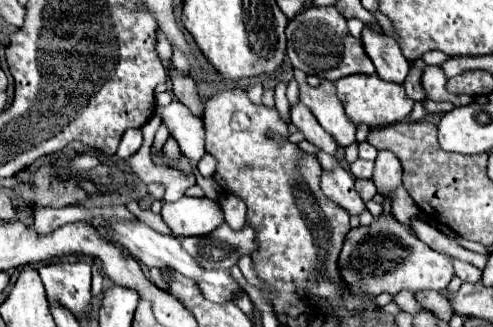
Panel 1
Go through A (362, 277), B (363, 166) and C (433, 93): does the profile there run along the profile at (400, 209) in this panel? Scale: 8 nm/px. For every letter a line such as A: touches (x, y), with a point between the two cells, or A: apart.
A: touches (399, 221)
B: apart
C: apart

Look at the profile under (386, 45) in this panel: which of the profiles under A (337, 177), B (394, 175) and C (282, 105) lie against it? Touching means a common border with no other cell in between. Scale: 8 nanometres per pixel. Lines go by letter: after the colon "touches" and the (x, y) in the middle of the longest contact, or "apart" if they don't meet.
A: apart
B: apart
C: apart

